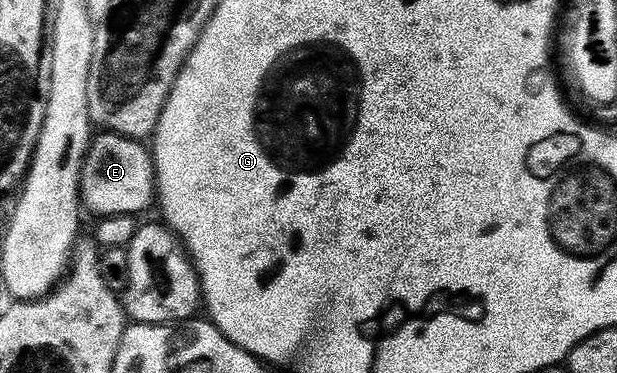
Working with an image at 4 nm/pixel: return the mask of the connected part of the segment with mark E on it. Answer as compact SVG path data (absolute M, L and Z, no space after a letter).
M98 131L90 139L85 162L81 166L79 204L84 211L86 208L94 212L97 218L124 212L138 214L149 207L152 209L155 204L155 181L150 149L142 141L130 140L118 132Z

